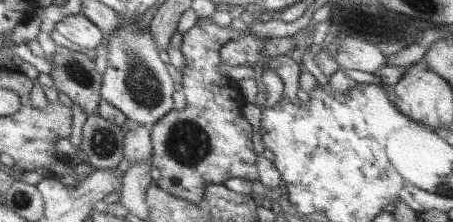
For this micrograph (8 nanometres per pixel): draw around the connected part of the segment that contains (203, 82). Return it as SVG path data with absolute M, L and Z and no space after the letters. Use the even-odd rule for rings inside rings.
M208 18L198 22L182 34L180 54L184 56L182 94L186 100L184 110L170 110L150 128L152 158L150 166L160 172L156 186L186 202L202 202L202 194L208 184L220 186L232 178L252 182L256 186L256 154L250 142L250 124L242 118L240 94L230 90L230 80L224 72L218 72L218 50L240 38L230 26L222 28Z

